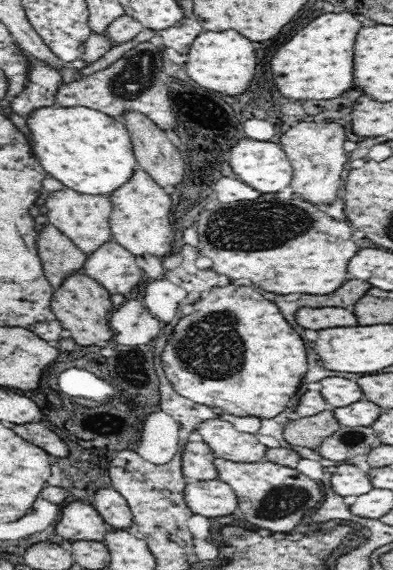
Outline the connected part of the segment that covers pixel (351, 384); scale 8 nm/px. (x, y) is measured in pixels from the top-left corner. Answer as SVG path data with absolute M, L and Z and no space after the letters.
M327 377L320 381L323 385L321 395L334 408L347 407L365 399L364 393L355 381L343 377Z

